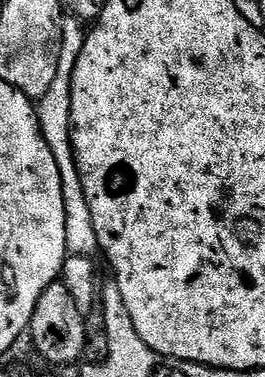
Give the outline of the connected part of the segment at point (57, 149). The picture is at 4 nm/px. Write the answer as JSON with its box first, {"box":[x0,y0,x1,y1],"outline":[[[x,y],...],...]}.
{"box":[37,18,94,238],"outline":[[[74,18],[64,19],[63,45],[57,66],[57,78],[53,78],[53,86],[37,102],[39,129],[43,132],[49,150],[53,150],[53,158],[57,158],[57,170],[61,170],[61,186],[65,202],[65,234],[69,238],[75,236],[94,237],[93,218],[89,214],[89,206],[85,202],[85,190],[81,186],[79,171],[75,165],[75,151],[71,149],[71,75],[77,66],[77,58],[83,49],[85,28]]]}

